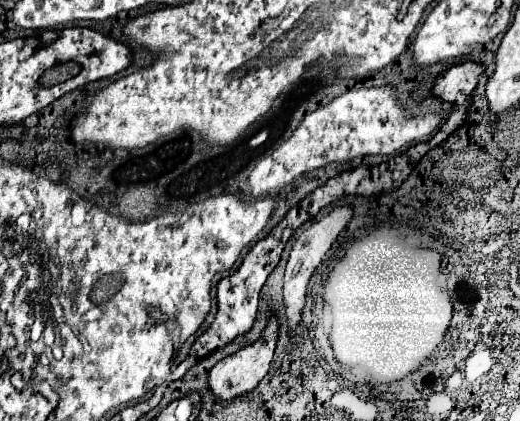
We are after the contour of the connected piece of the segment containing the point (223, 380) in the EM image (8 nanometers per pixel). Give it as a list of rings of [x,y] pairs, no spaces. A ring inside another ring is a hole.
[[[271,319],[261,335],[259,341],[255,341],[253,345],[247,345],[243,349],[239,349],[237,353],[225,357],[223,361],[219,361],[211,371],[209,371],[209,377],[207,377],[207,383],[209,383],[209,393],[217,399],[217,401],[229,401],[233,397],[239,397],[243,393],[249,393],[257,387],[257,383],[267,375],[269,371],[269,365],[271,365],[271,359],[273,359],[273,353],[275,353],[275,343],[277,343],[277,319]]]

